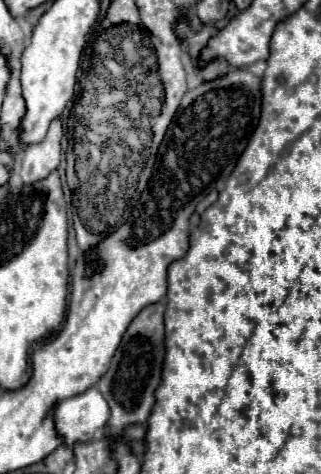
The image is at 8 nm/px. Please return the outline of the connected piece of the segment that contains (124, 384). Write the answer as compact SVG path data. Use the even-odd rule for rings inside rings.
M158 301L154 305L144 307L134 317L134 321L128 325L122 337L122 343L110 363L110 369L98 381L98 389L102 391L112 411L108 431L106 431L108 435L116 437L124 427L146 423L150 417L150 411L156 403L154 393L162 381L162 365L164 365L164 355L166 355L164 311L166 311L166 301Z

